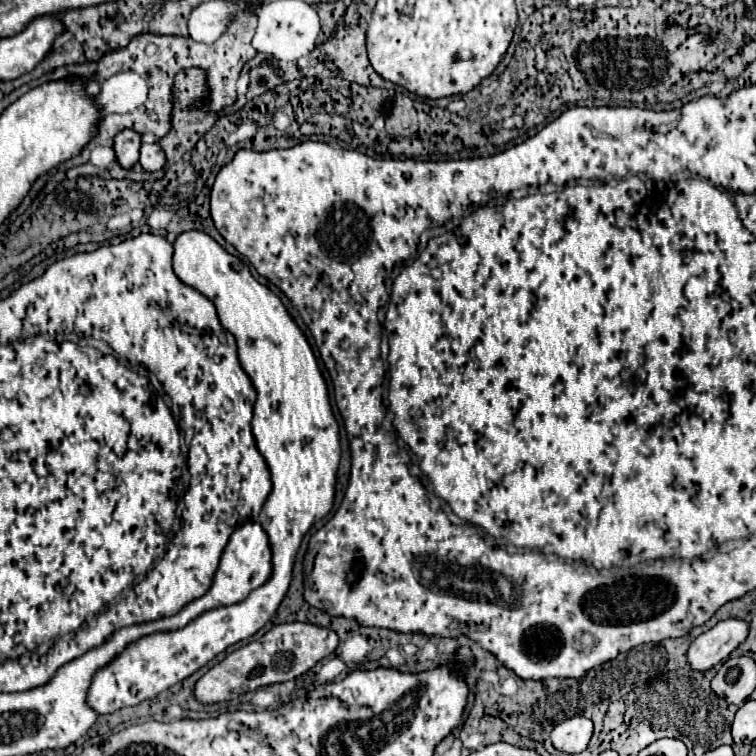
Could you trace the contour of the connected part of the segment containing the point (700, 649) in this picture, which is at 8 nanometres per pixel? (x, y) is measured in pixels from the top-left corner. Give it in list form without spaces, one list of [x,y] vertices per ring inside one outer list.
[[[727,618],[717,622],[711,630],[695,638],[687,652],[687,660],[699,672],[713,668],[725,660],[749,634],[749,624],[739,618]]]

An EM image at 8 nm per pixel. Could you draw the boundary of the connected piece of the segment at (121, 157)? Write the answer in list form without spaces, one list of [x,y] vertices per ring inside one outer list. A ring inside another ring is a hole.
[[[121,130],[117,136],[115,136],[115,142],[113,142],[113,150],[115,150],[115,156],[117,156],[117,162],[121,168],[129,170],[133,164],[137,164],[137,152],[139,152],[139,146],[141,146],[141,136],[137,136],[137,132],[133,130]]]

